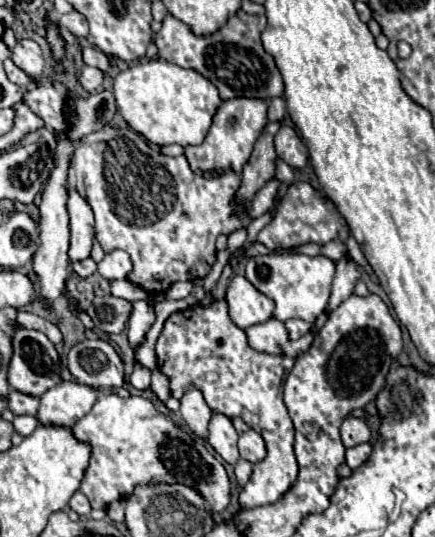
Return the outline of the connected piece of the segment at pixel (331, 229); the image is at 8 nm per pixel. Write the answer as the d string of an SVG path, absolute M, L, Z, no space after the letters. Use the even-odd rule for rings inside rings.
M296 182L290 184L286 196L282 198L274 220L262 228L258 232L256 242L264 244L266 248L290 248L290 246L298 246L298 244L306 244L306 242L318 242L318 244L326 244L330 240L346 240L346 236L350 234L344 218L338 214L336 206L330 200L322 200L320 192L316 192L308 182Z

